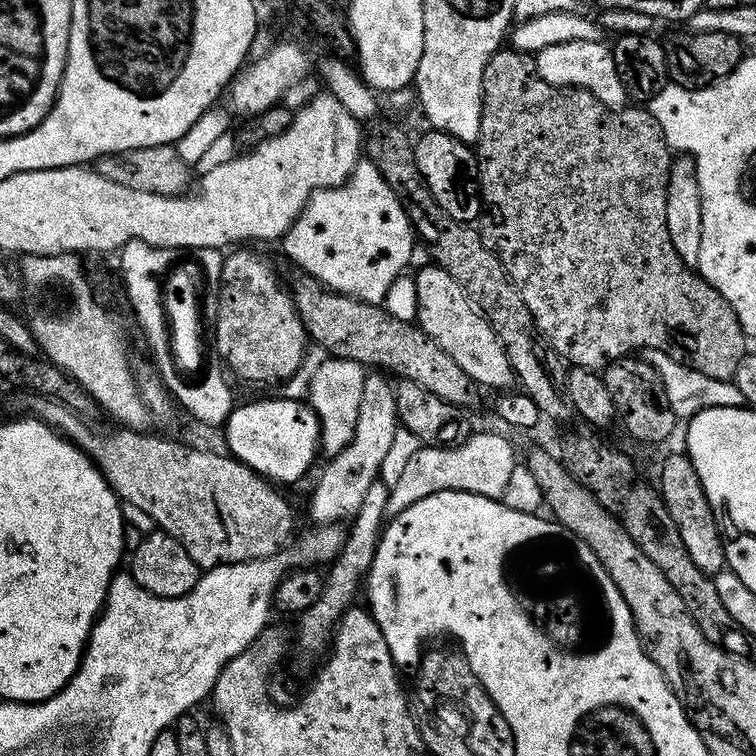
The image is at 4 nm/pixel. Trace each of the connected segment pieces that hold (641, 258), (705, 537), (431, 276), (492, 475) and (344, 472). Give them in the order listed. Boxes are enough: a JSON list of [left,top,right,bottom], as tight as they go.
[[474,46,749,380],[658,451,725,574],[415,262,514,390],[388,432,518,514],[308,374,398,525]]

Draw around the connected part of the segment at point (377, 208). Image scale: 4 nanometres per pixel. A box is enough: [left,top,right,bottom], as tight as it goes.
[280,158,415,305]

